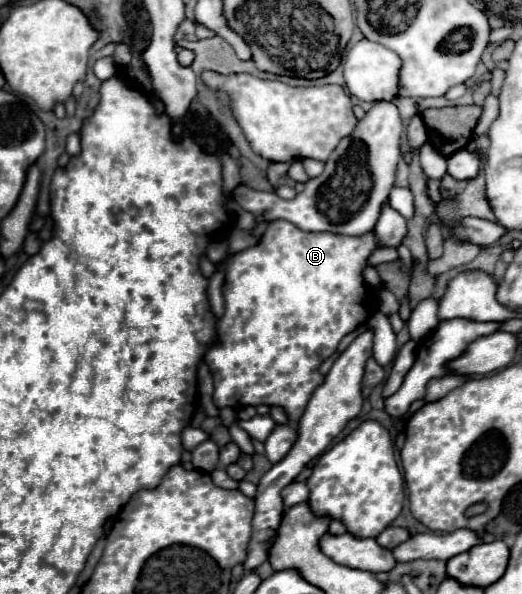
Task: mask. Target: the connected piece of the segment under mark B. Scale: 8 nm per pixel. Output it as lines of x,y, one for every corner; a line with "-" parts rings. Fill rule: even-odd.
270,222
260,244
232,256
226,266
222,284
224,314
216,322
216,340
204,354
214,380
214,404
218,408
232,406
284,406
292,422
304,414
312,392
324,382
318,366
336,352
340,340
362,324
374,310
374,296
366,292
362,268
366,258
376,250
372,232
364,236
344,236
330,232
304,232
292,222
-
332,322
338,326
332,328

